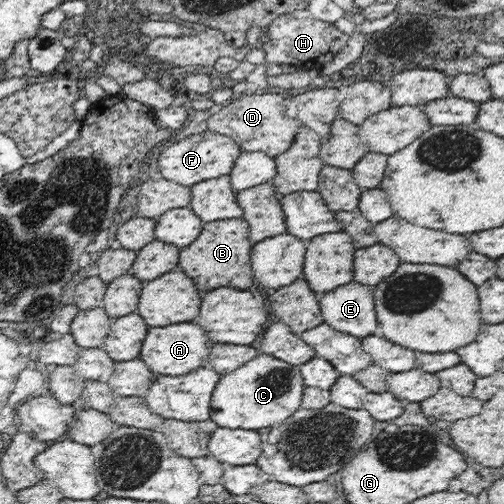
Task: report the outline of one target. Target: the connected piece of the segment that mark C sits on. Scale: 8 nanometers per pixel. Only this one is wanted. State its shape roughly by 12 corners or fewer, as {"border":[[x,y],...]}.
{"border":[[258,352],[221,375],[210,419],[277,427],[301,408],[299,365]]}

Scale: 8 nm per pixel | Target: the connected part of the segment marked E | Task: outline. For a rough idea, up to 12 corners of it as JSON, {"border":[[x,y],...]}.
{"border":[[374,288],[320,298],[324,323],[363,339],[377,327]]}

